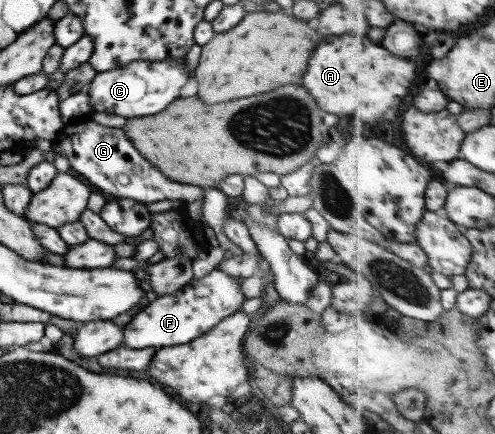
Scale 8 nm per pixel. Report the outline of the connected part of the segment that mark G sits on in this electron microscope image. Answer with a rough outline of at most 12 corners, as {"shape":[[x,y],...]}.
{"shape":[[92,120],[57,137],[50,157],[101,194],[149,204],[203,200],[163,178],[120,128]]}

